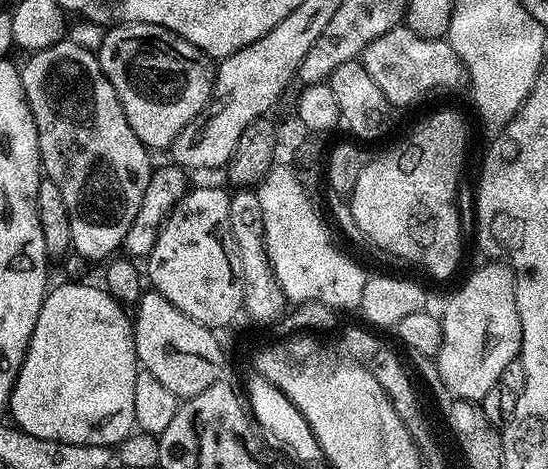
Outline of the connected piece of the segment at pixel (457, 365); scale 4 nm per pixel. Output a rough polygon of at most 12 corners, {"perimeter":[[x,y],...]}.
{"perimeter":[[484,262],[444,308],[440,380],[483,401],[518,359],[516,274]]}

